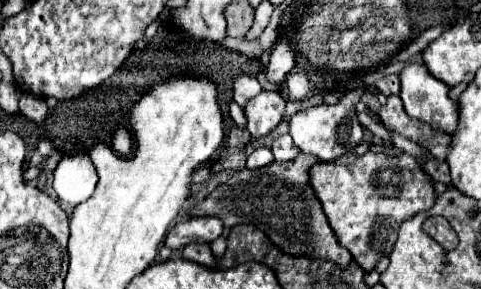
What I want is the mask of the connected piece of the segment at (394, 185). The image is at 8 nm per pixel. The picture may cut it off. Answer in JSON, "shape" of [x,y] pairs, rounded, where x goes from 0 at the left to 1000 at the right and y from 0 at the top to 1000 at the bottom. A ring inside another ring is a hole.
{"shape":[[[763,526],[751,547],[717,533],[692,567],[655,567],[642,609],[705,844],[730,872],[755,941],[780,934],[784,907],[813,879],[834,768],[904,706],[900,623],[879,602],[867,554],[850,533]]]}

